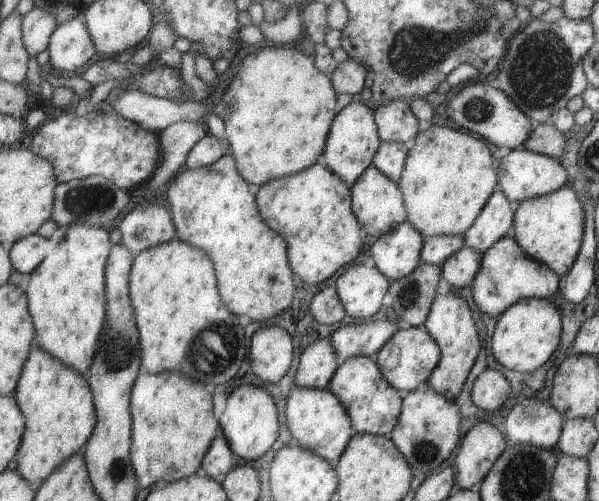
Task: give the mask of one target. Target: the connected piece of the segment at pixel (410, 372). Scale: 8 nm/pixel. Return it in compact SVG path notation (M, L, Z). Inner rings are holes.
M421 325L398 330L392 334L392 337L384 342L373 358L388 385L399 393L405 394L416 390L420 382L427 381L440 360L440 350L432 336Z

